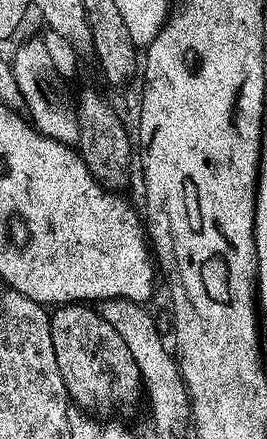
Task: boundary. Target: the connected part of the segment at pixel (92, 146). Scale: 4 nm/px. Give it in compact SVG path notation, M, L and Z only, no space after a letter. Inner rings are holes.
M83 89L79 93L79 105L74 106L76 117L80 125L80 137L77 144L77 152L80 159L85 163L88 171L94 175L104 189L112 191L123 191L127 185L127 180L131 177L131 145L133 149L133 137L127 134L127 129L123 126L121 118L115 114L115 109L98 93L95 89Z

